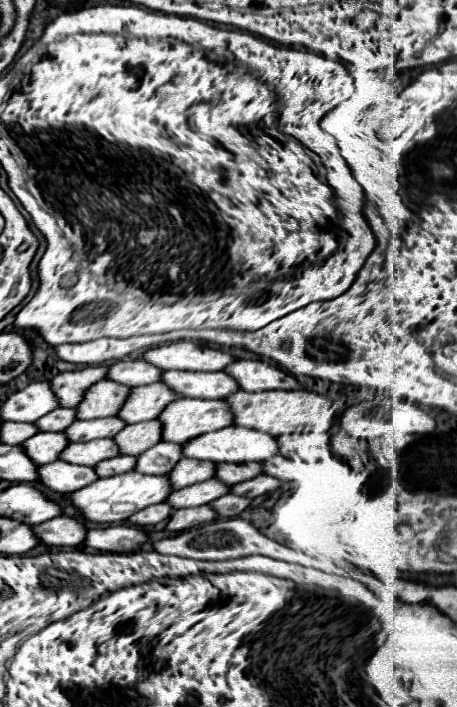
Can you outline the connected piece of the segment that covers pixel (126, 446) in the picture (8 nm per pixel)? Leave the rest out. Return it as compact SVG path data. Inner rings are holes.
M148 420L138 424L128 424L120 436L116 436L116 444L120 444L120 452L128 456L140 456L144 450L152 448L154 444L162 442L162 422L160 420Z

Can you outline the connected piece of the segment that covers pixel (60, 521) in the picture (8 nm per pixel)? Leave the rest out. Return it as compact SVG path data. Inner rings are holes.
M60 516L56 520L48 520L34 528L46 546L80 546L84 544L88 534L84 522L70 516Z

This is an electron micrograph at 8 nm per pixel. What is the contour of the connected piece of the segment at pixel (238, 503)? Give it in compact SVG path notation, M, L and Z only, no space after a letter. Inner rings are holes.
M228 494L228 496L220 498L220 500L214 500L212 506L220 514L220 518L236 518L250 506L250 498Z

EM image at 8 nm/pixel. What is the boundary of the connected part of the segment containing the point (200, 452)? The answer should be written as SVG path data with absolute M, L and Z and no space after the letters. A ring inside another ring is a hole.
M222 428L220 432L208 432L208 436L200 436L196 440L190 440L184 444L184 456L186 458L196 458L196 460L206 460L206 458L236 458L236 460L212 460L212 462L264 462L272 456L280 454L280 444L274 436L268 436L260 430L250 430L250 428Z

